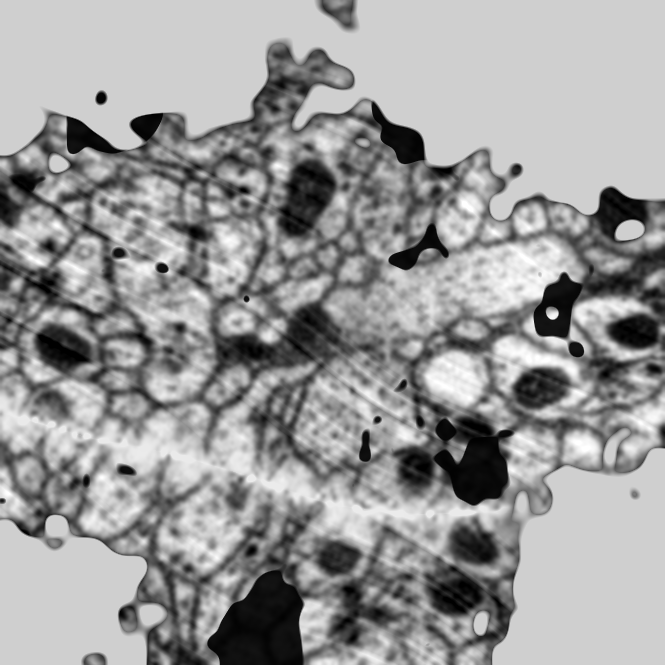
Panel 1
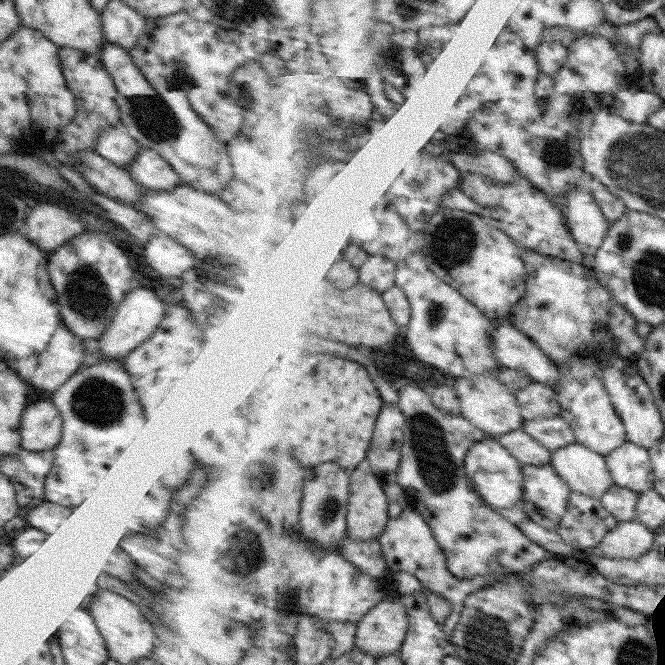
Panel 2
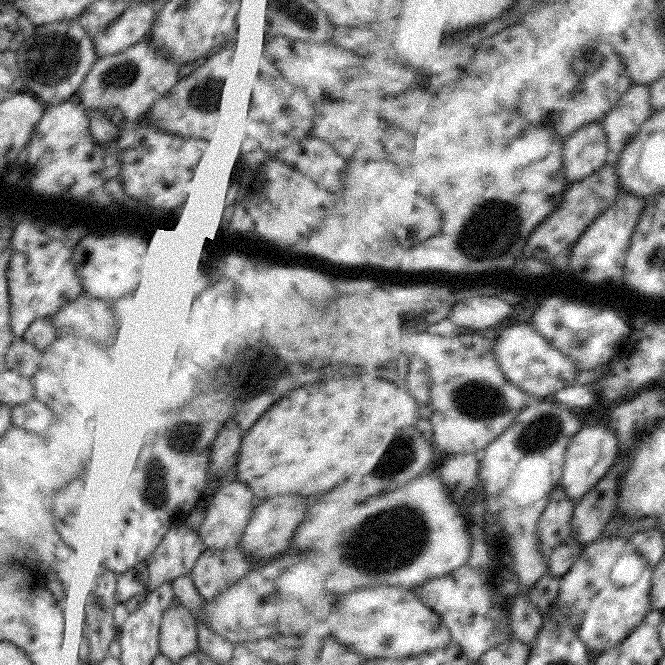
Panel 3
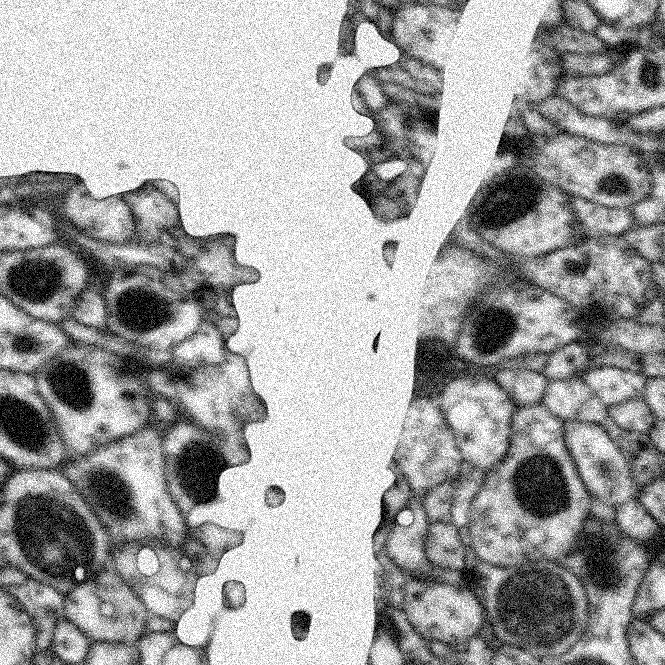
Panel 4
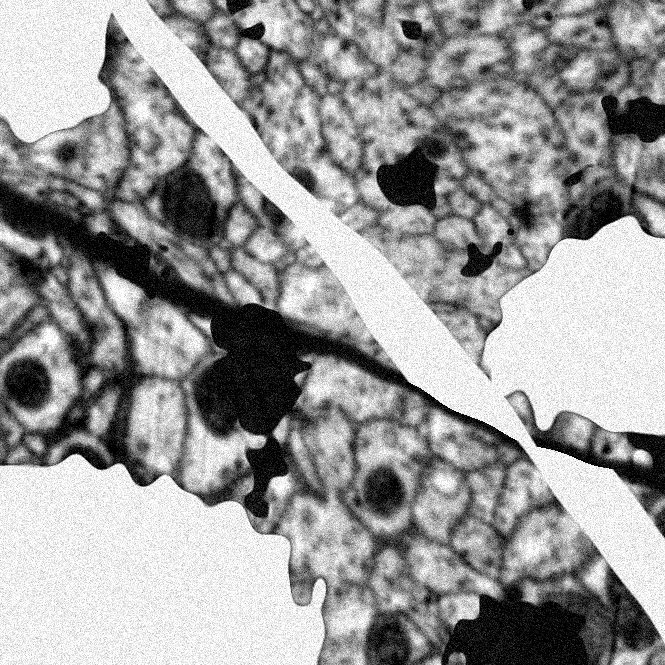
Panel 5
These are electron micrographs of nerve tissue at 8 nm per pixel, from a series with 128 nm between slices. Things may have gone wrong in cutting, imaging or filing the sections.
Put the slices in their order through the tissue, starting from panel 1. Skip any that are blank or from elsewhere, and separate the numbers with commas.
1, 3, 2, 5, 4

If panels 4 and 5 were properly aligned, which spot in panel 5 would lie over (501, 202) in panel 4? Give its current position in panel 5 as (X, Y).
(602, 216)

